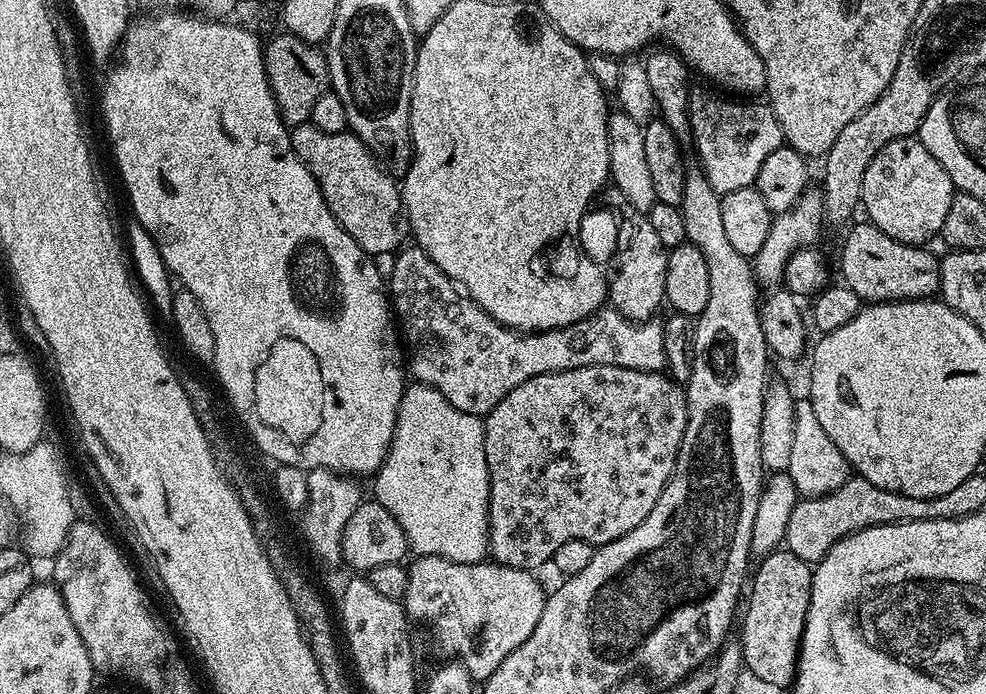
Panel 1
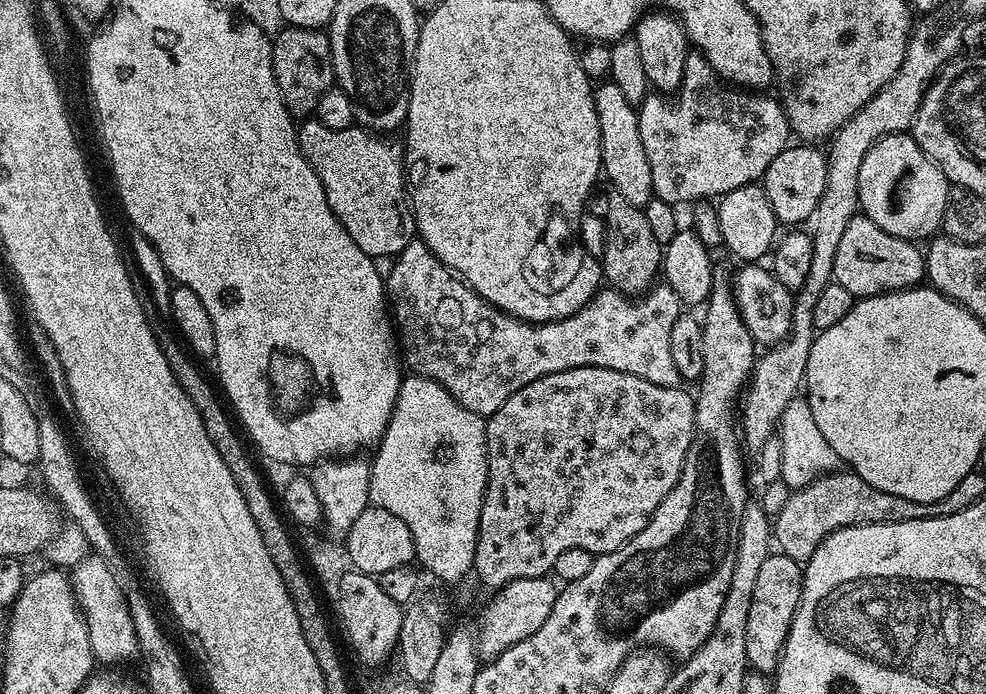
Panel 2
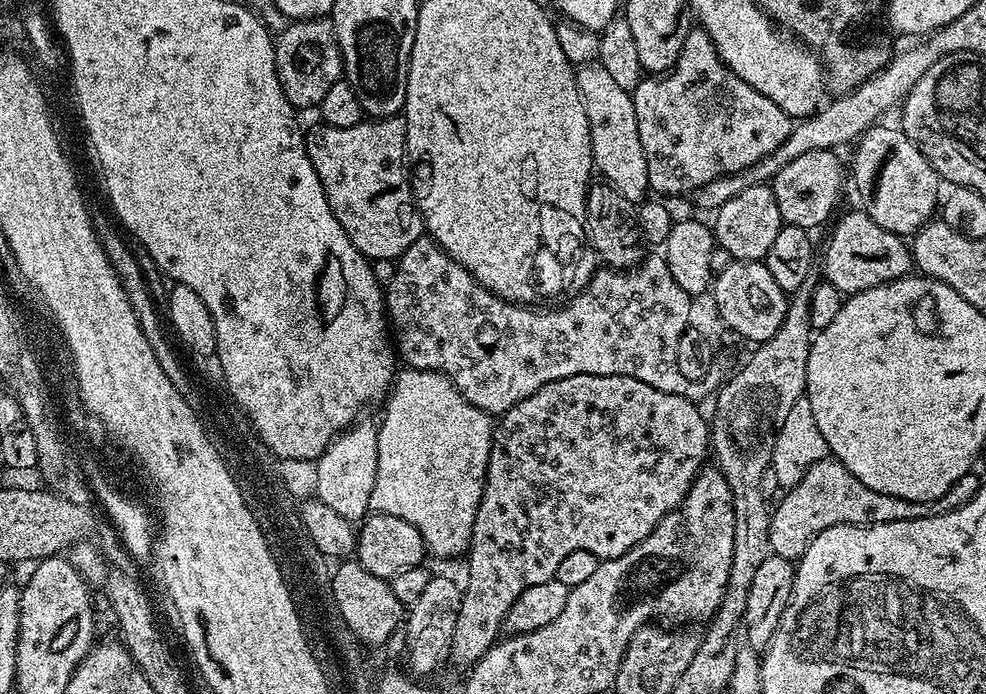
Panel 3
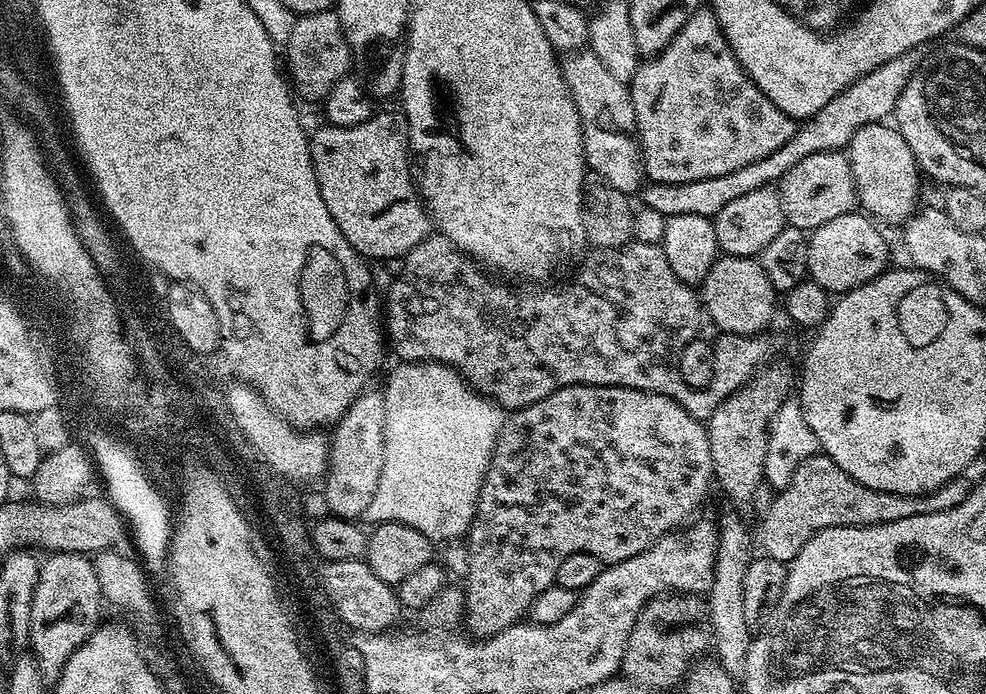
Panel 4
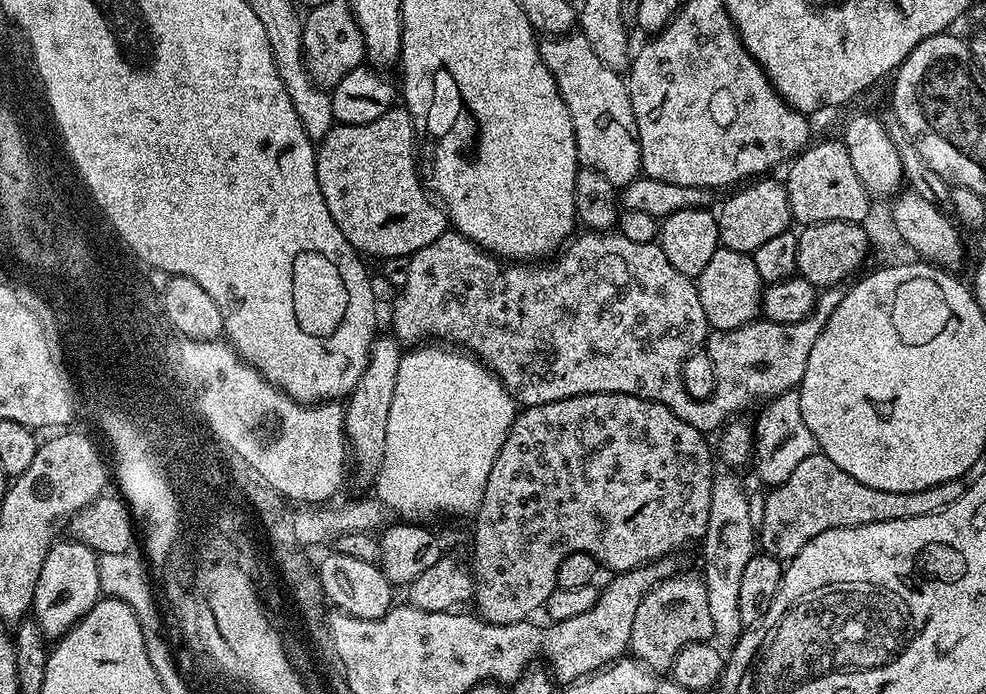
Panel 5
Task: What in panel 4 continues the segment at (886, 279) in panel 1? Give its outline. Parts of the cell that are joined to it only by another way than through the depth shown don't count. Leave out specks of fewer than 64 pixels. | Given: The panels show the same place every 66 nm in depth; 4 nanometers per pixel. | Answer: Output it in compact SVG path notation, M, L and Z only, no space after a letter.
M853 210L846 214L838 214L831 222L811 229L808 236L808 276L818 286L825 288L829 294L843 294L878 278L889 271L888 244L879 232L877 221L860 210Z

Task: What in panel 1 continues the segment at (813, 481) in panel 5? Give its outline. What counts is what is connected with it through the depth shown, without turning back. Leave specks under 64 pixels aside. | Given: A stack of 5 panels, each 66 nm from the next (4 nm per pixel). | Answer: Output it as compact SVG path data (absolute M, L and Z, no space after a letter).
M853 475L830 494L797 499L786 526L783 547L815 566L838 541L850 534L874 526L906 522L918 522L916 516L912 516L912 508L908 508L906 494L882 490L882 486L874 486L874 482L866 482L861 476Z

